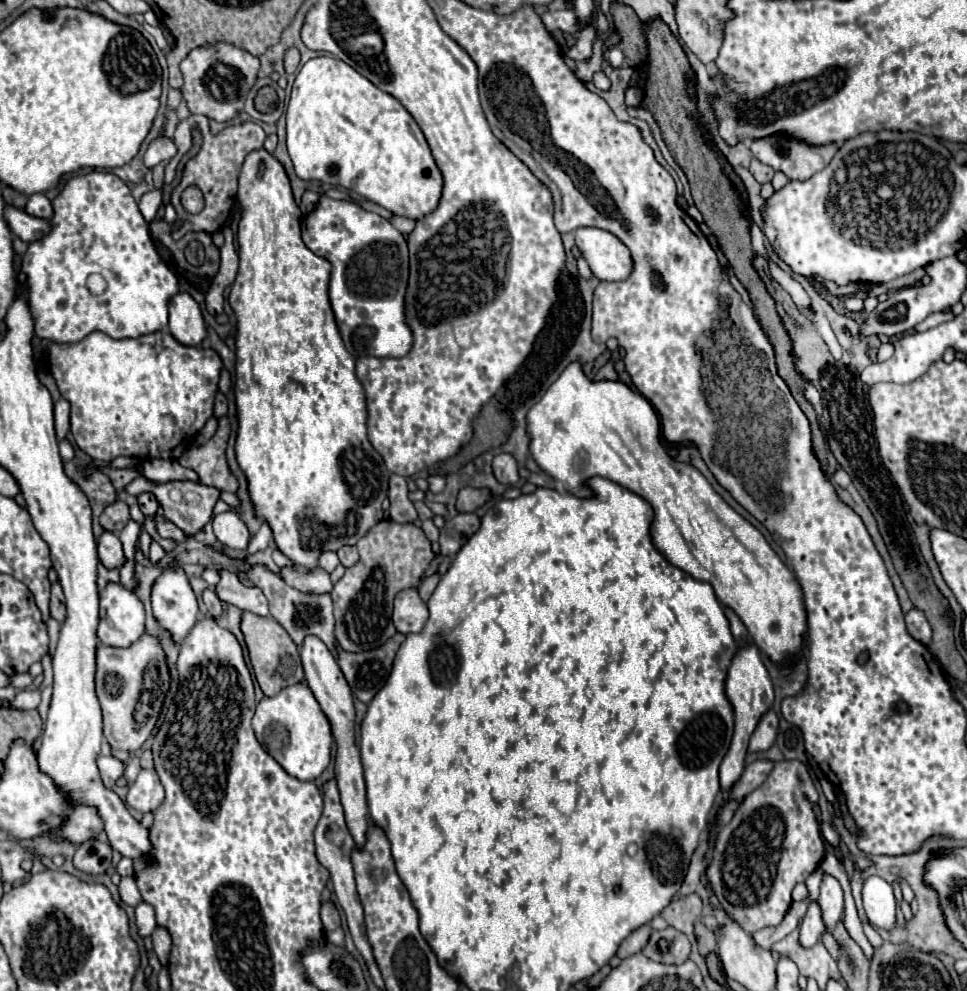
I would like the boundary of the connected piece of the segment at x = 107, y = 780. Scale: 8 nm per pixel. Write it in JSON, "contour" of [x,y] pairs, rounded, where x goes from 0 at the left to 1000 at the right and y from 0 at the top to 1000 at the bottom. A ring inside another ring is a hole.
{"contour":[[[102,763],[100,765],[100,773],[102,773],[102,779],[104,779],[104,785],[107,785],[107,791],[111,795],[117,795],[121,785],[127,783],[127,769],[121,767],[119,763]]]}

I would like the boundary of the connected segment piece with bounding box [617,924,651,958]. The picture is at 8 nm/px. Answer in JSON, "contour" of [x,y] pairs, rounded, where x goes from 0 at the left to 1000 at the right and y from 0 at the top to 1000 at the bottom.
{"contour":[[[667,932],[667,934],[663,934],[663,936],[659,936],[657,940],[653,940],[644,951],[642,951],[642,955],[640,955],[640,959],[638,959],[638,965],[640,967],[648,967],[648,965],[653,965],[653,963],[657,963],[657,961],[663,961],[663,957],[669,953],[669,949],[671,949],[671,942],[673,942],[673,934],[671,932]]]}

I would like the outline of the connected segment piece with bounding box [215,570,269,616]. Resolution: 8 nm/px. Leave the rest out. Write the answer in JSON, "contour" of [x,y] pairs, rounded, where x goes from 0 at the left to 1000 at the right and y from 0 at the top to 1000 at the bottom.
{"contour":[[[226,575],[226,581],[229,585],[222,591],[222,597],[229,607],[245,612],[247,616],[257,616],[268,622],[278,622],[276,603],[266,591],[253,591],[239,575]]]}

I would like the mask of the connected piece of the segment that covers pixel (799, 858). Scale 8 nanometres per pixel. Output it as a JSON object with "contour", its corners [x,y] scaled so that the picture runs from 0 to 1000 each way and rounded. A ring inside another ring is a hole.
{"contour":[[[816,767],[801,769],[801,773],[799,773],[797,781],[793,783],[793,787],[791,787],[783,797],[779,797],[779,799],[766,809],[766,813],[762,815],[758,827],[741,840],[741,844],[739,844],[739,854],[737,854],[737,860],[735,860],[735,872],[731,874],[731,878],[729,878],[727,886],[725,886],[725,890],[727,890],[729,894],[735,892],[735,898],[739,900],[739,904],[741,904],[741,908],[744,908],[744,914],[746,914],[754,924],[758,924],[758,928],[760,928],[770,940],[779,942],[779,940],[789,938],[789,936],[795,936],[795,934],[806,934],[806,932],[810,930],[810,926],[812,926],[816,914],[818,914],[818,900],[820,900],[822,892],[830,890],[839,880],[843,880],[843,878],[847,876],[849,866],[851,866],[851,862],[853,862],[853,854],[851,854],[851,846],[849,846],[849,838],[847,838],[847,827],[845,827],[843,817],[841,817],[841,813],[845,811],[845,805],[847,805],[847,803],[845,803],[845,797],[843,797],[843,793],[841,793],[841,789],[839,789],[839,785],[837,785],[837,781],[835,781],[835,775],[832,775],[828,769],[824,769],[824,767],[818,767],[818,769],[816,769]]]}

